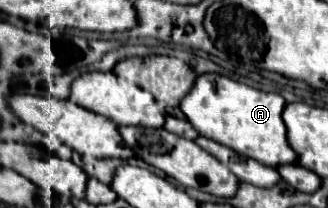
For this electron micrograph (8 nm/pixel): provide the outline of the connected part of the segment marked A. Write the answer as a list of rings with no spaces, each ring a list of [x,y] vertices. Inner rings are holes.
[[[204,73],[196,77],[192,91],[182,99],[180,109],[196,131],[216,143],[224,143],[240,155],[248,155],[268,167],[294,163],[296,153],[286,141],[286,127],[282,121],[282,109],[286,101],[278,93],[264,93],[252,89],[226,75]]]

